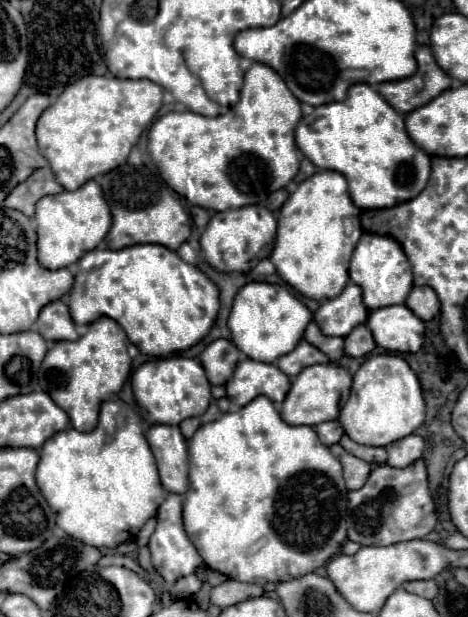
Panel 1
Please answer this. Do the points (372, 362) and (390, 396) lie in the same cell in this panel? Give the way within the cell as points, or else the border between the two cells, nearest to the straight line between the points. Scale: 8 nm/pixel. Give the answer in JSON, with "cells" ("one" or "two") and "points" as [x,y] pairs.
{"cells":"one","points":[[393,388]]}

